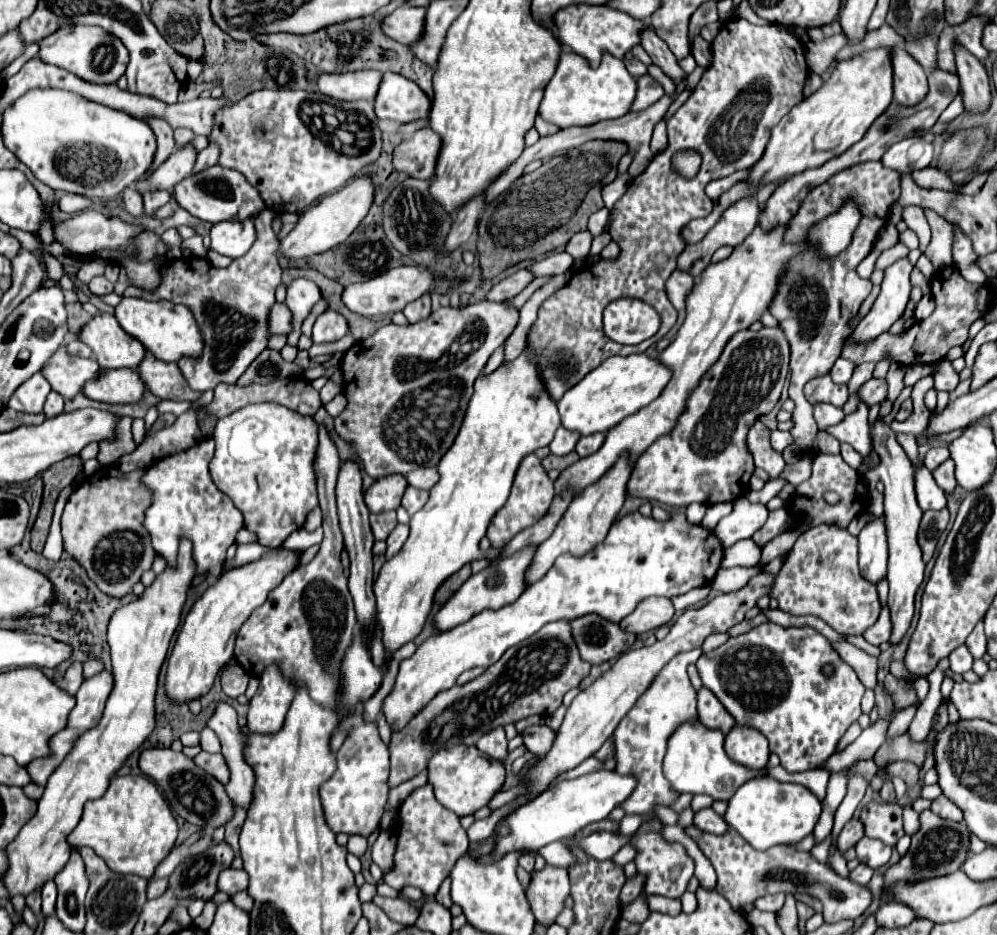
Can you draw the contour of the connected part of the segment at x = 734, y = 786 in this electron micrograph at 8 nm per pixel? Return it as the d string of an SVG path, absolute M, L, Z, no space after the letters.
M698 718L684 722L670 738L668 738L668 752L664 758L664 774L670 786L678 794L708 794L714 800L730 800L730 796L750 778L768 774L766 770L746 770L730 760L724 752L724 734L720 730L710 730L702 726Z

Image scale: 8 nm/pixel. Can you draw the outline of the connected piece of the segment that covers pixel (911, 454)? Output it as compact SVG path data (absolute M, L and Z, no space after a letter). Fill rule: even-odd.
M898 433L896 438L912 462L912 465L914 467L921 466L923 462L921 462L919 459L916 436L913 434Z

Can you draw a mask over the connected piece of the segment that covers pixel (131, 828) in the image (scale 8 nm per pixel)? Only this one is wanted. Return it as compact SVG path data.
M114 776L106 794L84 806L82 820L70 832L68 842L74 848L92 848L110 870L118 874L136 874L150 880L158 864L170 854L178 836L178 824L162 794L146 776Z

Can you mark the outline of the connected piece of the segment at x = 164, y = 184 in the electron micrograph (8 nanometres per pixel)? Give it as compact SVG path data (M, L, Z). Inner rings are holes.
M188 142L182 148L176 148L170 154L170 158L150 178L144 178L142 182L136 184L136 190L140 194L146 190L158 190L158 188L172 190L174 184L178 184L182 178L192 174L196 154L198 154L198 150L192 146L192 142Z

